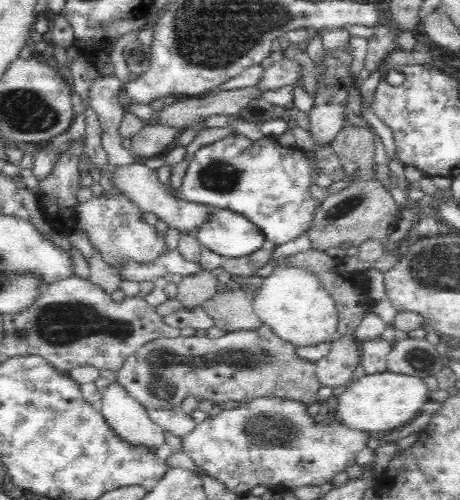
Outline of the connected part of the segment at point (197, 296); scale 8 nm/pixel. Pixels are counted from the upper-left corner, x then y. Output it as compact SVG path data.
M202 270L200 273L182 278L175 298L186 310L200 308L216 293L218 283L216 275L209 270Z

